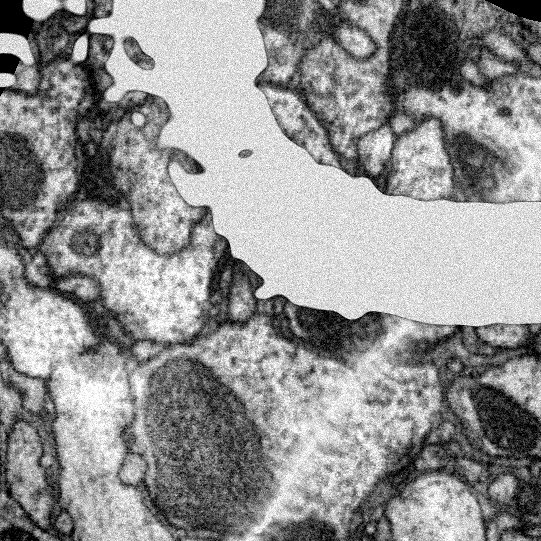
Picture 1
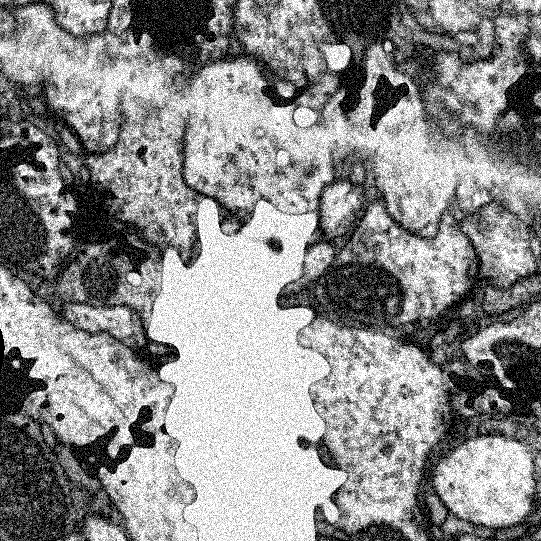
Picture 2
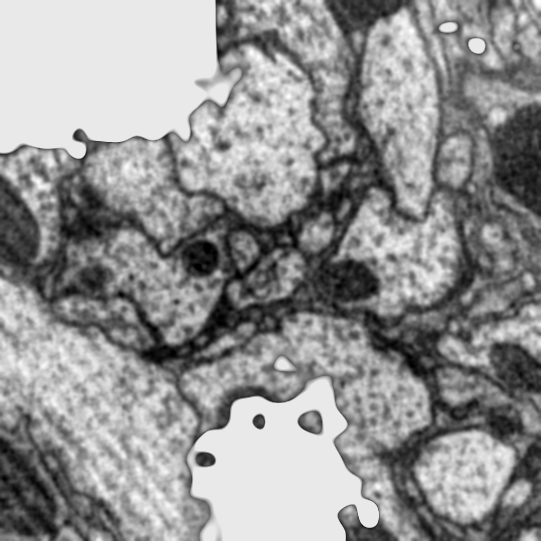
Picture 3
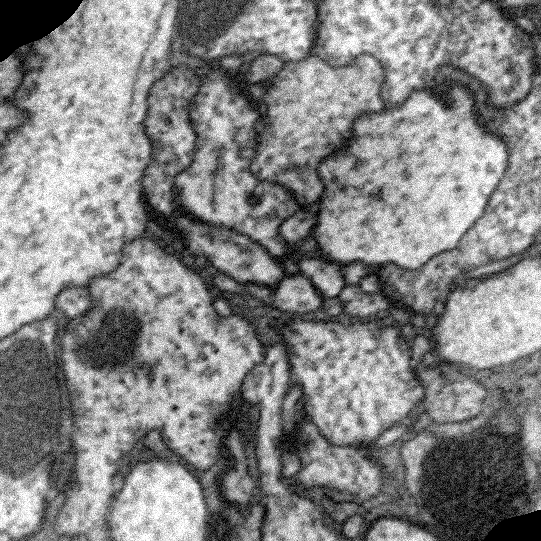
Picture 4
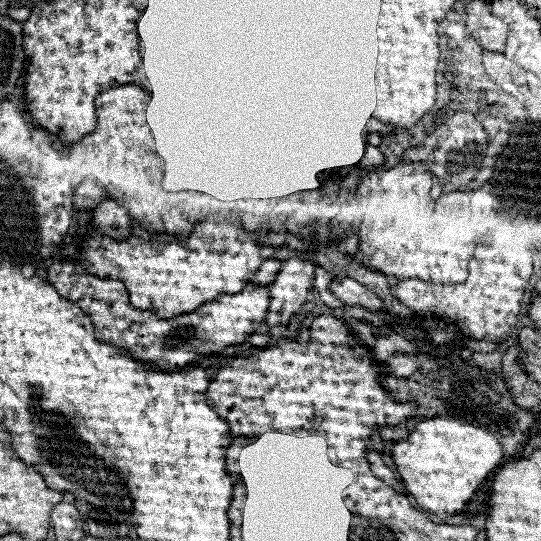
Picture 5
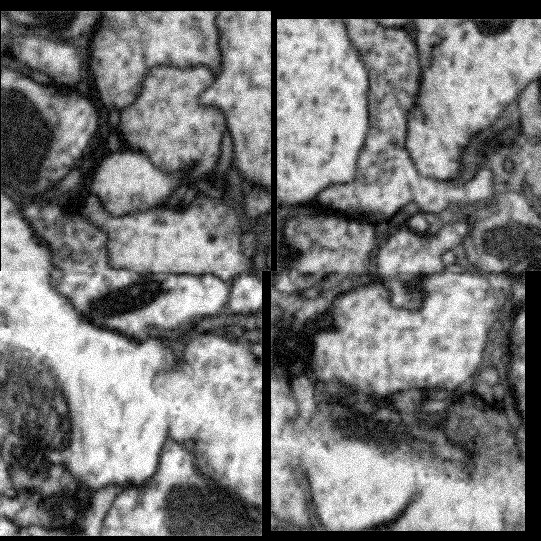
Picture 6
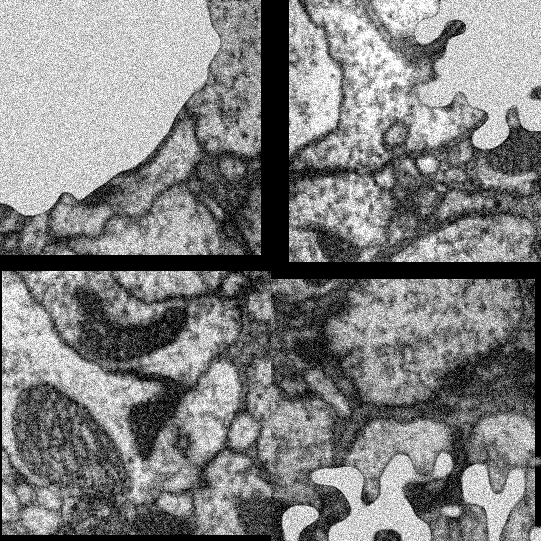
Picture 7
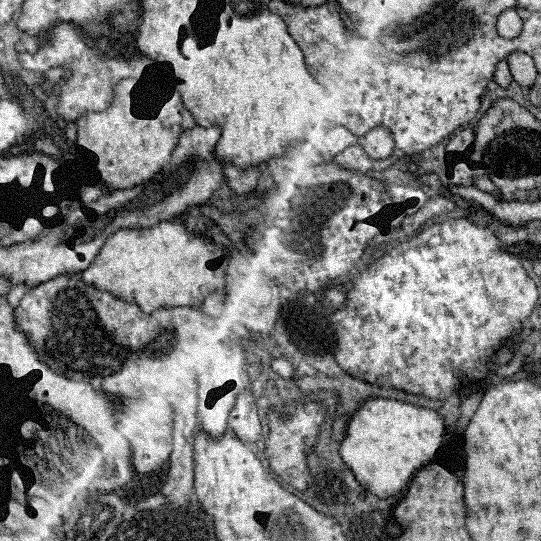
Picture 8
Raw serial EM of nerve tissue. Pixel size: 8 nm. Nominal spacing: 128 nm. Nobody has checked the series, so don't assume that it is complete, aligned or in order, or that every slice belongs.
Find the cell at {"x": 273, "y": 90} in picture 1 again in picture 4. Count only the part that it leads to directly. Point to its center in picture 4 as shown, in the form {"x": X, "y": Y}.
{"x": 412, "y": 180}

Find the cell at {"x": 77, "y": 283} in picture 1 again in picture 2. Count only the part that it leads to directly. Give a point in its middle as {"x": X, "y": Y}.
{"x": 124, "y": 323}

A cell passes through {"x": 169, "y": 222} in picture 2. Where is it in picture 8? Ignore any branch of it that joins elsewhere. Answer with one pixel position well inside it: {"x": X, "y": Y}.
{"x": 129, "y": 143}

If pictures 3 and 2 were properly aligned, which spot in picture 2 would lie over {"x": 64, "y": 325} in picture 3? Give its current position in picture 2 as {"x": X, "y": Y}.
{"x": 74, "y": 327}

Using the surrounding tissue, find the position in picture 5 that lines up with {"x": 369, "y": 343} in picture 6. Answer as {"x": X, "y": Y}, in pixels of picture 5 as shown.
{"x": 419, "y": 320}

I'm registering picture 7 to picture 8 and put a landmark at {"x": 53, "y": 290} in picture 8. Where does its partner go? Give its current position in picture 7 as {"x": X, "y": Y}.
{"x": 59, "y": 278}

